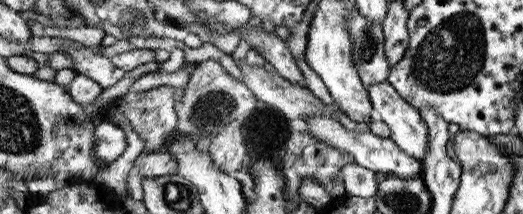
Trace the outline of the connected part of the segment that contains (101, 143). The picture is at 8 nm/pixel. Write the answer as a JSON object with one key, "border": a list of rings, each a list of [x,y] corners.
{"border":[[[99,120],[96,125],[96,156],[101,166],[114,162],[127,148],[127,136],[121,126],[109,120]]]}

